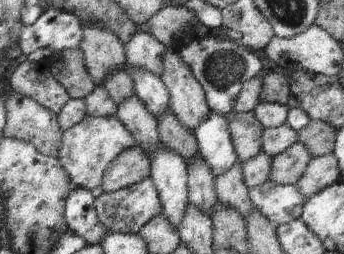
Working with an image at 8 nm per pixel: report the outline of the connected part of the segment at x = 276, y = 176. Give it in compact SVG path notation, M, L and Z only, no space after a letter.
M297 141L288 150L272 157L270 180L278 185L298 184L311 158L308 148Z

